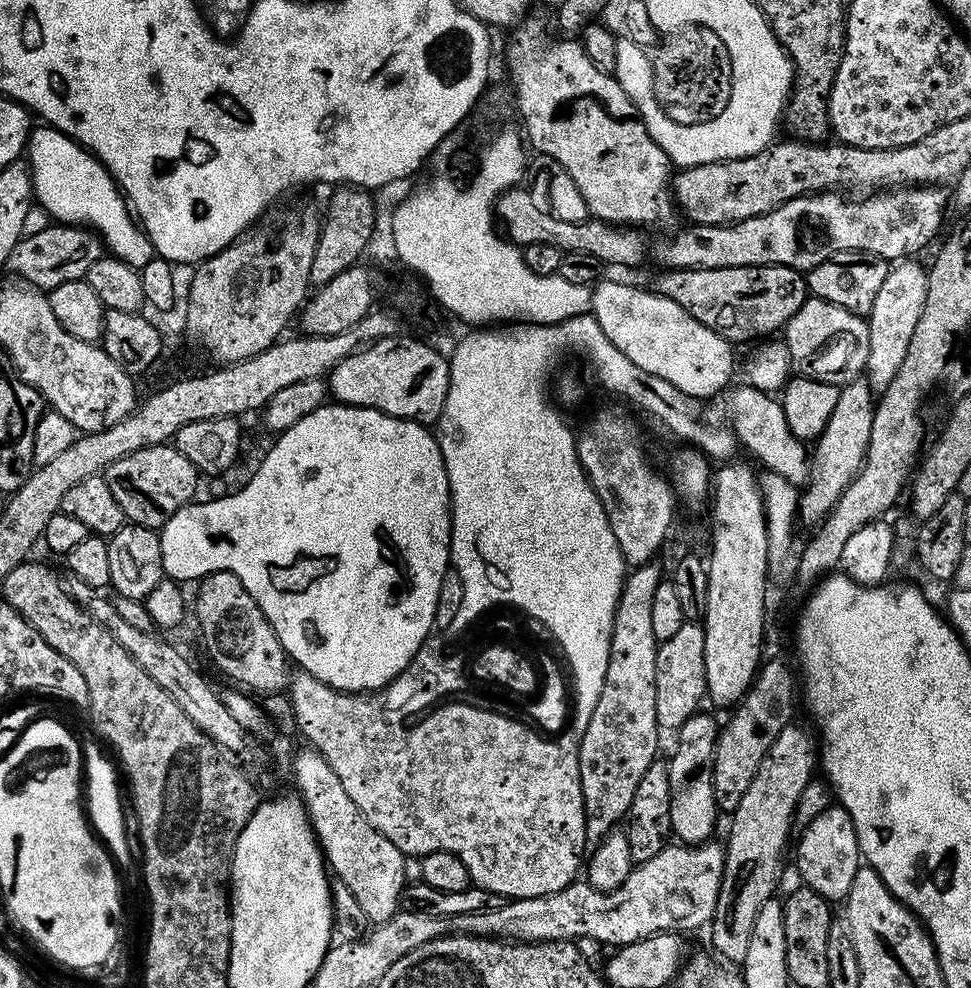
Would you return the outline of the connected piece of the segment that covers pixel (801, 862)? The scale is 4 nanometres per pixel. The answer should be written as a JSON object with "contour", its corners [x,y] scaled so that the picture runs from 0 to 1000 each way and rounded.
{"contour":[[[864,816],[847,820],[847,824],[838,827],[823,845],[824,851],[820,854],[820,883],[828,890],[825,891],[827,898],[837,899],[854,913],[868,912],[875,901],[875,893],[880,893],[880,885],[888,877],[884,844],[880,844],[880,832],[875,828],[875,824]]]}

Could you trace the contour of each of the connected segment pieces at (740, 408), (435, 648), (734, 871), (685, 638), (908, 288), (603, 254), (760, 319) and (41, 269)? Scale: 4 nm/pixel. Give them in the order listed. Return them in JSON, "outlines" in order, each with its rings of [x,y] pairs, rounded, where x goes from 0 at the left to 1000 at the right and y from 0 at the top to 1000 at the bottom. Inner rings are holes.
{"outlines":[[[[773,391],[758,393],[749,398],[752,432],[759,446],[790,477],[809,484],[809,488],[821,492],[832,489],[834,457],[829,446],[822,444],[809,427],[806,408],[792,398]],[[755,395],[755,397],[754,397]],[[799,404],[799,405],[795,405]]],[[[449,642],[442,643],[423,670],[396,696],[389,696],[385,700],[349,700],[348,697],[341,696],[339,692],[323,686],[318,680],[306,679],[300,685],[295,703],[300,709],[308,744],[314,745],[321,752],[318,754],[329,761],[332,767],[336,767],[340,779],[348,783],[348,791],[352,791],[356,804],[360,804],[360,812],[369,816],[377,832],[381,832],[381,836],[385,836],[389,844],[402,848],[402,852],[406,852],[406,856],[410,856],[410,860],[416,863],[417,867],[432,868],[444,862],[459,860],[463,864],[472,864],[472,868],[480,872],[480,881],[484,881],[484,889],[489,898],[499,899],[503,903],[528,911],[571,905],[594,890],[593,882],[596,879],[598,882],[606,854],[595,779],[594,742],[586,735],[566,737],[560,733],[533,731],[515,722],[512,717],[496,713],[496,709],[486,709],[486,702],[492,702],[492,686],[488,686],[480,696],[455,696],[457,682],[461,682],[463,676],[459,674],[455,664],[458,649],[451,645],[453,644]]],[[[813,731],[797,747],[797,755],[785,767],[785,775],[781,775],[781,783],[772,791],[768,804],[764,804],[764,812],[752,823],[754,835],[750,838],[750,851],[745,851],[746,884],[739,901],[739,913],[735,917],[735,925],[731,932],[733,939],[733,960],[743,973],[754,978],[765,977],[768,961],[772,957],[772,945],[777,941],[777,933],[781,930],[781,921],[785,921],[785,913],[796,910],[799,894],[803,891],[803,873],[807,870],[807,857],[812,854],[812,841],[817,841],[818,827],[822,808],[826,800],[838,787],[842,777],[842,753],[837,742],[823,737],[820,731]]],[[[704,631],[691,646],[679,649],[676,661],[676,734],[682,739],[699,739],[706,727],[717,724],[722,716],[721,707],[724,710],[727,704],[727,646],[724,631]]],[[[932,261],[916,270],[912,285],[908,285],[904,299],[900,301],[900,310],[892,322],[896,338],[892,384],[902,395],[908,395],[925,377],[925,370],[929,370],[933,350],[937,350],[941,330],[945,330],[945,318],[950,318],[950,310],[954,310],[956,276],[953,268],[943,265],[942,262]]],[[[540,188],[524,190],[511,201],[510,218],[521,236],[522,242],[532,249],[549,247],[550,245],[562,245],[562,249],[571,249],[577,256],[586,255],[587,257],[609,257],[618,263],[619,268],[644,267],[651,271],[654,267],[659,267],[663,263],[663,239],[656,230],[640,229],[636,227],[625,227],[623,223],[607,221],[599,225],[582,225],[580,221],[575,221],[559,205],[556,206],[540,191]]],[[[786,267],[759,271],[690,271],[679,276],[674,295],[698,306],[724,330],[742,337],[755,349],[783,346],[812,328],[830,303],[830,283],[821,272]]],[[[61,225],[50,226],[47,233],[39,237],[24,238],[10,253],[7,274],[22,279],[26,288],[38,294],[53,294],[64,289],[64,285],[85,283],[91,278],[93,269],[101,265],[105,258],[105,244],[96,232],[90,229],[75,229]]]]}

